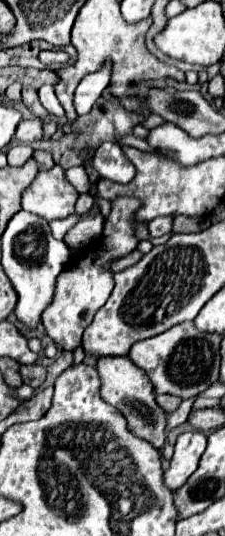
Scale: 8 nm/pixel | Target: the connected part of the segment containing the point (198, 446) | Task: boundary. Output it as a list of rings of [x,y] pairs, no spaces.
[[[202,431],[180,433],[176,451],[170,461],[170,469],[164,473],[164,481],[170,489],[178,489],[198,469],[198,461],[206,449],[206,435]]]

